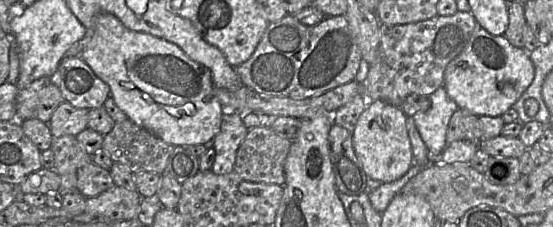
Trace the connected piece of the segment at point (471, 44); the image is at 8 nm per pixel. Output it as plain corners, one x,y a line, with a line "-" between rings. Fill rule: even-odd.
477,27
466,46
447,66
443,87
459,108
477,116
501,116
521,97
534,79
535,68
524,48
517,48
504,36
493,35
482,27

